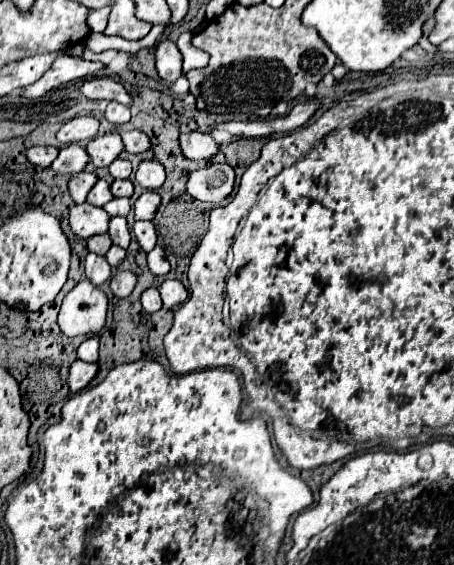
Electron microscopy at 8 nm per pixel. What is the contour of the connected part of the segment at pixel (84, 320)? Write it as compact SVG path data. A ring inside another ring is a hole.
M88 279L80 281L62 301L58 325L66 337L98 333L104 327L108 309L106 295Z

